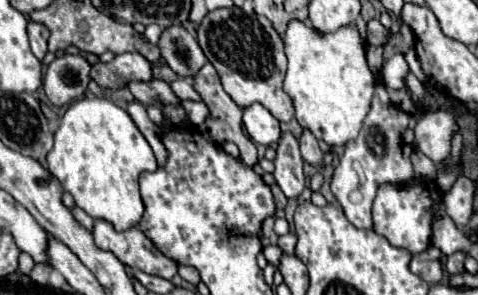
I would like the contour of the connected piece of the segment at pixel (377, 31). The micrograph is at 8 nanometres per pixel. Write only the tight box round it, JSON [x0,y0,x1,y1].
[367,18,391,46]

